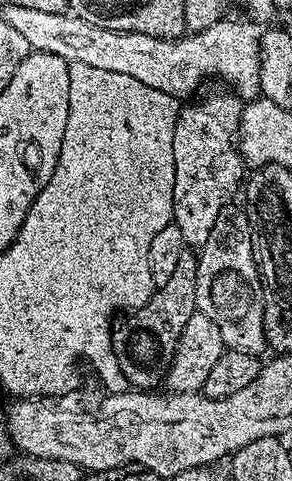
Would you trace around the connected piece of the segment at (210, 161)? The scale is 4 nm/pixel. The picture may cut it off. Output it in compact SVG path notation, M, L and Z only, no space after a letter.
M234 92L211 93L204 101L183 105L173 131L173 223L181 231L188 250L198 251L209 239L217 215L240 192L245 181L245 162L236 134L243 119L244 102Z

